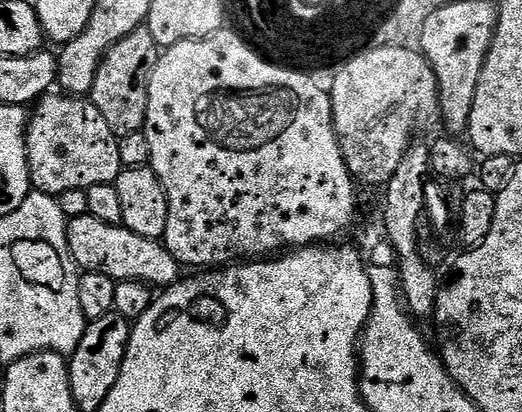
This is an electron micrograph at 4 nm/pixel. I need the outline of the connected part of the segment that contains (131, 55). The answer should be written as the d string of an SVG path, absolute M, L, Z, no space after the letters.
M141 26L126 34L126 38L119 40L102 58L98 74L94 78L90 99L94 106L98 106L98 114L106 118L106 126L110 126L110 130L114 130L117 137L134 134L143 129L146 122L150 74L158 62L161 51L148 27Z

